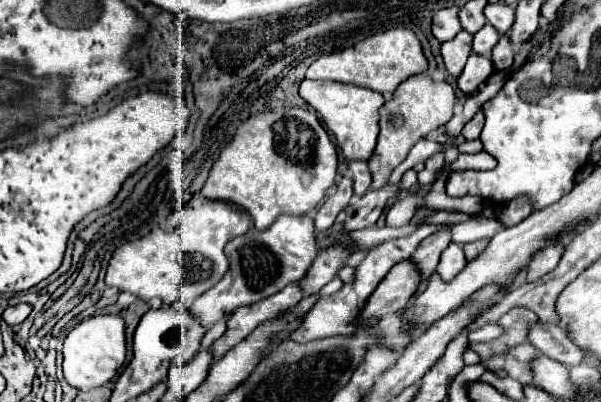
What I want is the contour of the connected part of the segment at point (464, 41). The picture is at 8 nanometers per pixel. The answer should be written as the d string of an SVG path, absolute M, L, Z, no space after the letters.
M459 31L451 41L447 41L447 71L453 77L459 77L467 57L471 55L471 39L473 35L467 31Z

